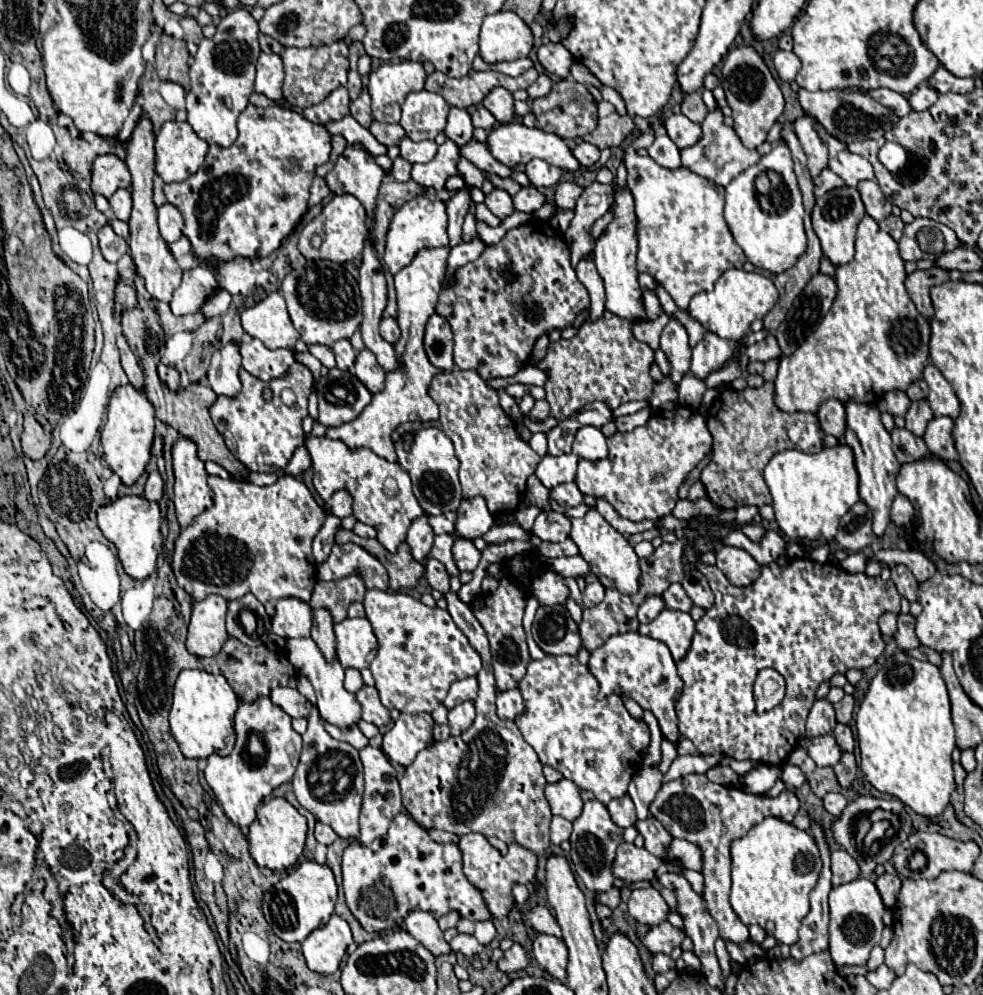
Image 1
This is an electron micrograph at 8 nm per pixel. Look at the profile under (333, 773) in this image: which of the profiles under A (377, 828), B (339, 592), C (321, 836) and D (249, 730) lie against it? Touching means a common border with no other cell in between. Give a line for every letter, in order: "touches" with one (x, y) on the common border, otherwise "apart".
A: touches (362, 794)
B: apart
C: touches (329, 826)
D: touches (299, 757)

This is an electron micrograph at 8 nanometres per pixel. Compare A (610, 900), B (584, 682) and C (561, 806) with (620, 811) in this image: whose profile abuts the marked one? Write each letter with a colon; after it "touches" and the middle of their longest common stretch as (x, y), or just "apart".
A: apart
B: touches (616, 796)
C: apart

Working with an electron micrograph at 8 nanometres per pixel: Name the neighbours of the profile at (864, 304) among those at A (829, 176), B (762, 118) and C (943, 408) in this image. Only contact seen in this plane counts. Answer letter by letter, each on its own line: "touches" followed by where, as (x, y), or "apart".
A: apart
B: apart
C: touches (924, 368)

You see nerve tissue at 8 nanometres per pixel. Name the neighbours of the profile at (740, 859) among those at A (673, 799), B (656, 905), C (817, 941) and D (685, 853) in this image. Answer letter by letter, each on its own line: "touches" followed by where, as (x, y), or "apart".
A: touches (731, 863)
B: apart
C: touches (813, 887)
D: apart

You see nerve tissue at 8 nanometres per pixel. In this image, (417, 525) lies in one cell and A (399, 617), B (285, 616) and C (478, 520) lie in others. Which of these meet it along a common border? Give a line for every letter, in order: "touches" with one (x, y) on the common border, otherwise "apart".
A: apart
B: apart
C: apart

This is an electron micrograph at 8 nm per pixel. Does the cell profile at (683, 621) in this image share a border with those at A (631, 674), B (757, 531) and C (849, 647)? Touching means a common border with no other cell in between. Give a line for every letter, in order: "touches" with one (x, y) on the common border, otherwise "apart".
A: touches (660, 642)
B: apart
C: touches (689, 648)

